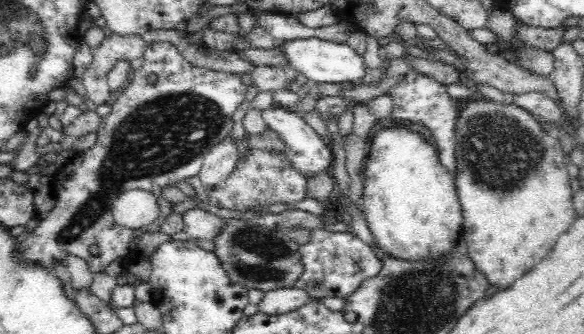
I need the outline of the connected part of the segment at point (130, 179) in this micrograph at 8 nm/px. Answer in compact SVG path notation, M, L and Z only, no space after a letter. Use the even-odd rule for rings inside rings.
M168 42L145 44L142 53L142 67L132 71L124 89L109 102L111 109L100 119L96 127L96 143L82 153L75 153L59 170L51 176L56 206L36 228L28 230L26 240L20 242L19 253L23 259L41 265L51 271L54 259L65 259L66 255L76 255L84 259L92 274L100 273L114 261L125 259L130 262L141 260L136 247L142 234L158 232L160 223L171 215L172 205L162 200L162 188L175 186L186 178L196 176L201 171L204 157L221 143L232 131L232 113L240 107L246 97L247 80L230 72L214 71L207 67L196 67L184 59L176 46ZM156 73L158 82L151 86L146 75ZM131 189L150 193L159 203L158 218L140 229L118 226L108 221L110 207L117 197ZM90 245L98 245L99 254L92 256L88 252Z

